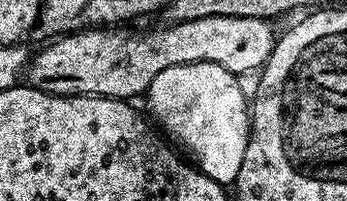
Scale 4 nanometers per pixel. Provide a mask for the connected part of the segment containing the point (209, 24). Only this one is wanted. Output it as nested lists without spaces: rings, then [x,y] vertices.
[[[211,16],[194,18],[181,24],[173,23],[171,26],[164,26],[168,28],[156,28],[153,32],[112,32],[116,30],[109,30],[104,26],[92,26],[87,30],[69,32],[45,43],[41,47],[44,49],[29,59],[26,84],[27,87],[37,88],[52,96],[108,96],[112,100],[131,101],[132,96],[143,97],[148,91],[150,82],[154,82],[154,78],[162,74],[162,70],[170,70],[170,66],[217,64],[233,74],[252,74],[263,69],[278,39],[277,33],[272,33],[272,28],[268,24],[271,23],[265,18]]]

